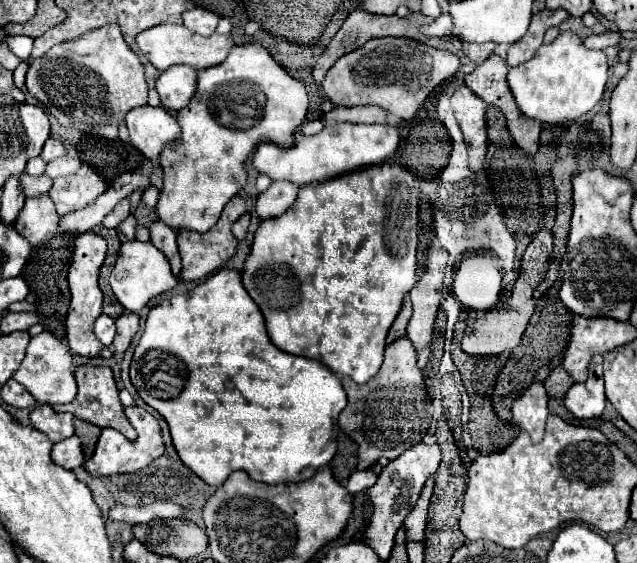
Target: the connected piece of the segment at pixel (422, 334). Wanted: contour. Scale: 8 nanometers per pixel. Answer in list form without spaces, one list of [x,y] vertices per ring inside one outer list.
[[[432,255],[432,259],[426,261],[424,275],[410,291],[414,315],[412,321],[408,323],[408,339],[414,343],[418,351],[422,351],[432,339],[432,325],[442,299],[444,269],[446,269],[446,257]]]

